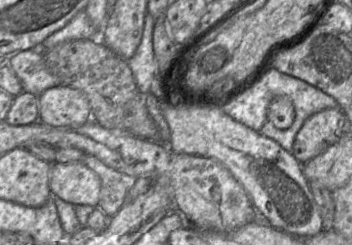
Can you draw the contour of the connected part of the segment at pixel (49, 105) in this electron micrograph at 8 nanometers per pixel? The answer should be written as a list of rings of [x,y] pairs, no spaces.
[[[58,85],[38,96],[38,117],[51,126],[79,126],[91,119],[90,105],[80,90]]]

